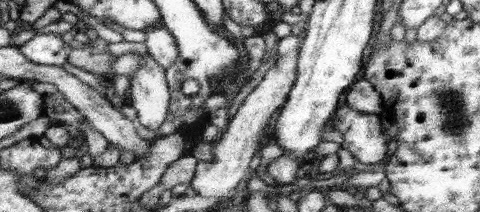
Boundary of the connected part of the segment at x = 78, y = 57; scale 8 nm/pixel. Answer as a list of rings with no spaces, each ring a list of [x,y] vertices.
[[[99,37],[94,41],[90,40],[83,49],[73,48],[68,53],[68,63],[83,69],[83,71],[109,77],[109,75],[115,74],[111,65],[118,57],[107,53],[105,50],[107,45],[109,42]]]

